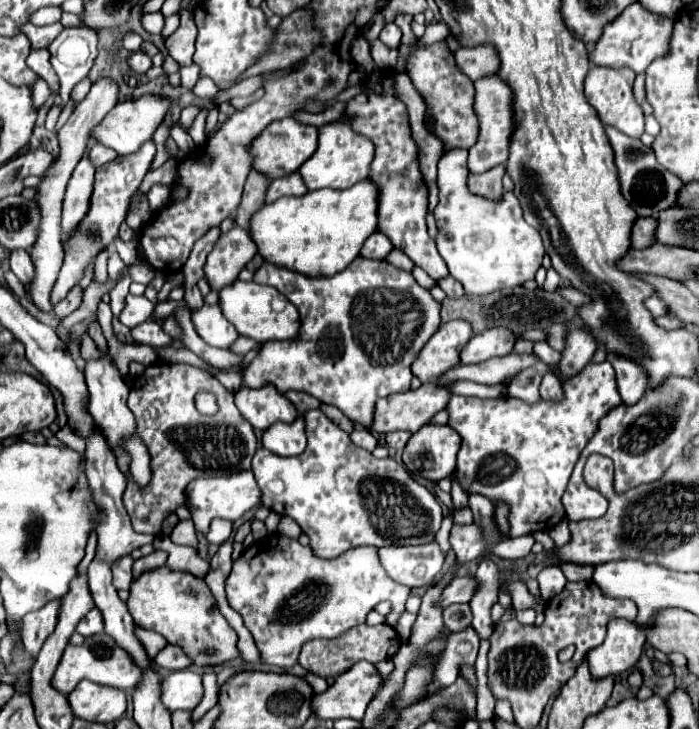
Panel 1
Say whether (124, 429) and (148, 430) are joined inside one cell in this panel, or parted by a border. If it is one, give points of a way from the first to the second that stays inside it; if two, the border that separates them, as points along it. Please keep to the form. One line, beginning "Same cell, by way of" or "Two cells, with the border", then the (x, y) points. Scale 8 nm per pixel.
Two cells, with the border (128, 477), (140, 489), (146, 488), (152, 478), (151, 455), (148, 451), (148, 446), (136, 433), (135, 417), (127, 404), (130, 383)

